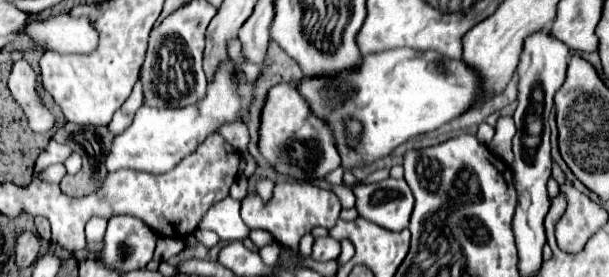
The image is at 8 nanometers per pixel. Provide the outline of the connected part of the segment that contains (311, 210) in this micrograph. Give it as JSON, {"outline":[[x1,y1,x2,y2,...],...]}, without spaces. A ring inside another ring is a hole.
{"outline":[[281,176,281,181,274,186,270,202,262,202,262,198,258,194,250,194,242,200,240,216,248,228,252,228,252,230,258,228,258,230,270,232,282,248,298,250,300,238,304,234,308,234,312,228,324,226,330,230,336,224,340,210,342,210,340,202,334,192,316,188,306,181,298,182,289,176]]}

